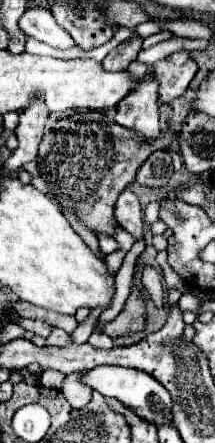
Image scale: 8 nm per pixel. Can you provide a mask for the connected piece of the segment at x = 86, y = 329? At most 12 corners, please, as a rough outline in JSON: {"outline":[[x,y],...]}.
{"outline":[[105,307],[91,309],[89,317],[73,331],[72,340],[84,344]]}

